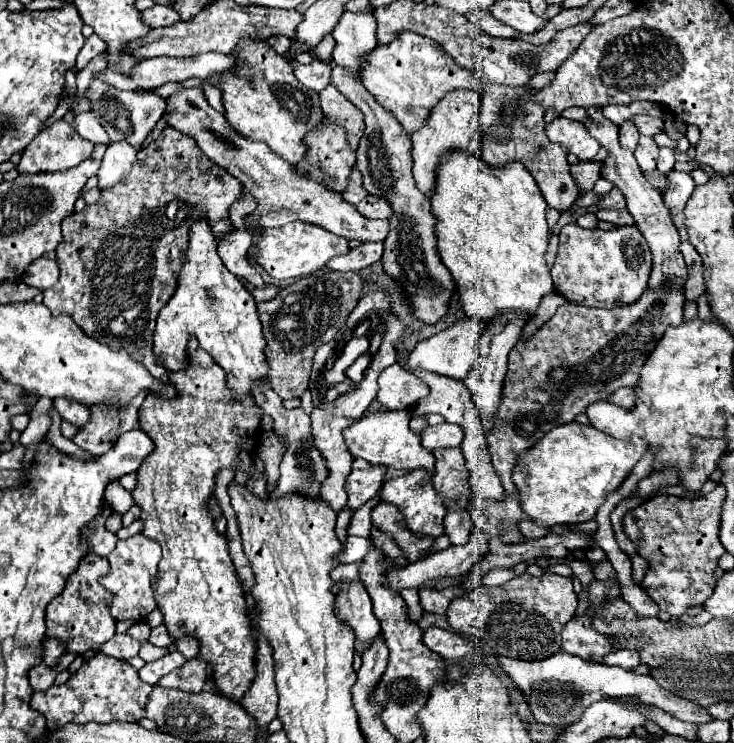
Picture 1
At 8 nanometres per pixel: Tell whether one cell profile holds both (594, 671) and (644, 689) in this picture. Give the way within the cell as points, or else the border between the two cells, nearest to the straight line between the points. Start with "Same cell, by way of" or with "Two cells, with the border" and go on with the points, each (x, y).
Same cell, by way of (619, 683)

